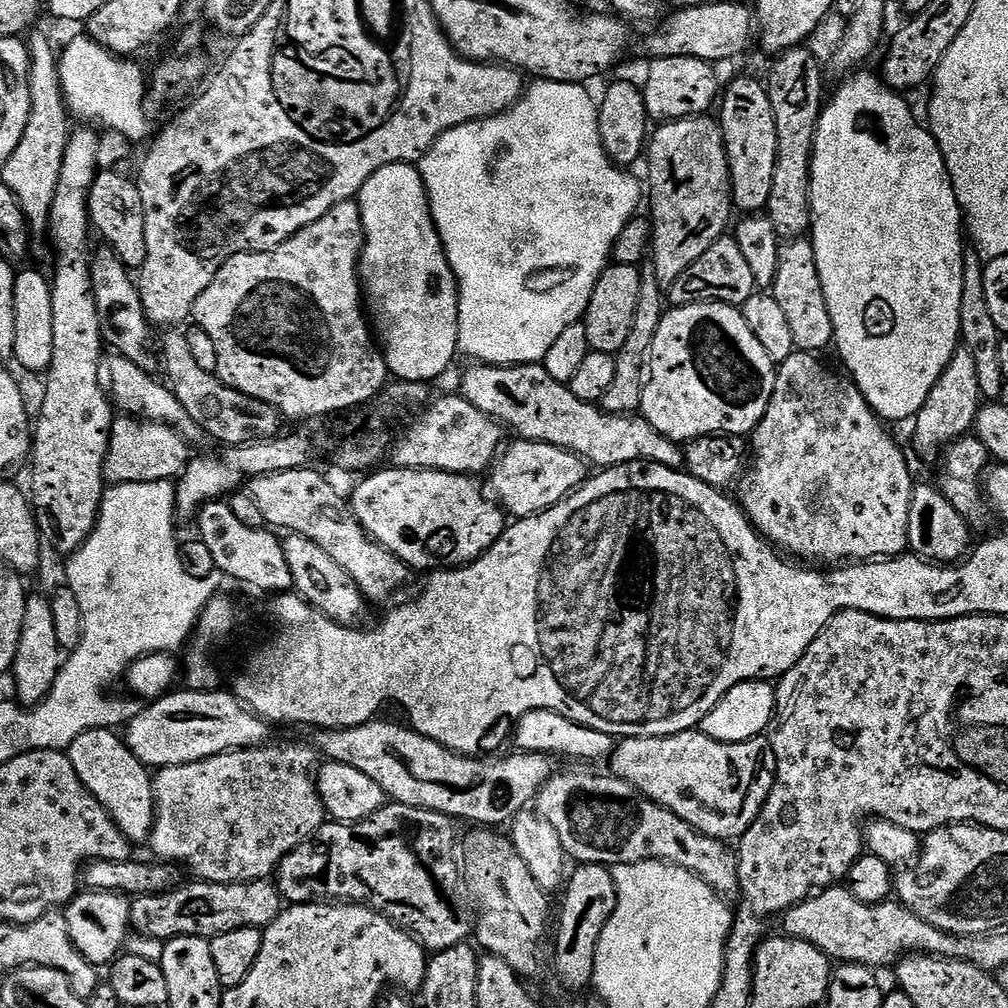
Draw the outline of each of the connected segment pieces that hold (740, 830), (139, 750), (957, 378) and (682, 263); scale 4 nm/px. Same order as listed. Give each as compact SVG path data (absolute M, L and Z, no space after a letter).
M699 730L673 736L630 736L621 739L610 757L611 775L630 782L658 806L678 814L695 832L725 842L739 841L758 818L776 781L776 759L771 739L755 736L746 742L723 744Z
M173 690L158 700L141 707L140 713L126 725L126 743L128 748L149 769L159 770L170 766L182 766L198 762L202 758L214 758L214 754L233 752L239 748L258 748L269 743L270 725L261 716L255 716L250 708L245 708L231 691L209 690L194 692L191 690Z
M961 346L950 358L946 370L942 370L942 378L934 382L930 398L926 398L922 410L918 410L914 417L917 454L924 460L935 461L945 446L973 431L981 407L982 397L978 386L978 369L974 367L974 354L970 354L968 348Z
M705 114L670 120L657 128L646 144L646 196L652 199L650 267L658 282L667 286L729 231L734 205L728 151L719 123Z

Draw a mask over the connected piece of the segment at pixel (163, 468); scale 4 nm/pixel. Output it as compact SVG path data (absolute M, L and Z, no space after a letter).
M127 414L121 415L112 421L108 453L104 459L104 479L109 485L175 481L188 465L188 448L189 441L169 424L154 424Z

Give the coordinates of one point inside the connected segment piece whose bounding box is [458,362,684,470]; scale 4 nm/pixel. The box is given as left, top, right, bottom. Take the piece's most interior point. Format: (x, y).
(523, 397)

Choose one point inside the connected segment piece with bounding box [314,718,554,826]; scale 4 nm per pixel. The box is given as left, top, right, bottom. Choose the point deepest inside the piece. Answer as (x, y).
(413, 770)

